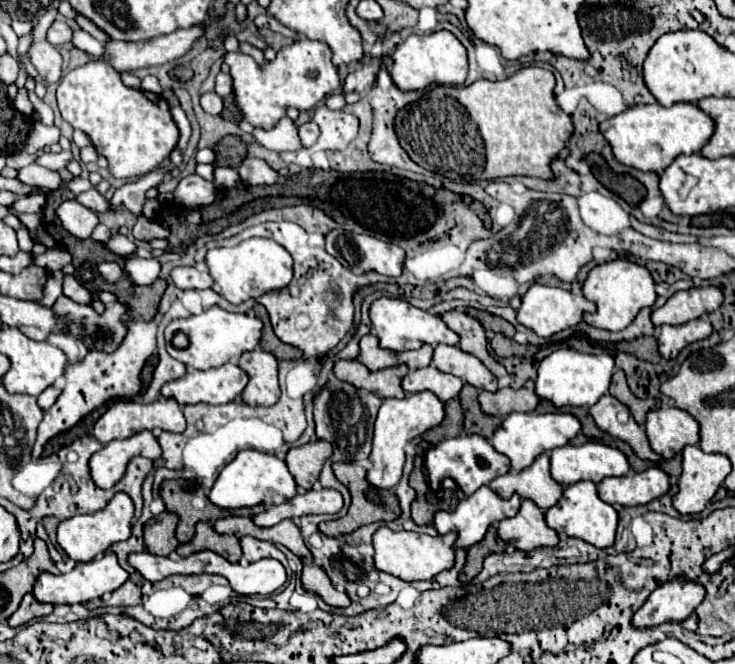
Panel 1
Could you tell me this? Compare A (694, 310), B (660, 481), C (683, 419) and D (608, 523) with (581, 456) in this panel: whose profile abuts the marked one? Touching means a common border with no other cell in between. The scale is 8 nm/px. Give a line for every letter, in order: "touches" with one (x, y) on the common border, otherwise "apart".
A: apart
B: touches (613, 476)
C: apart
D: touches (581, 480)

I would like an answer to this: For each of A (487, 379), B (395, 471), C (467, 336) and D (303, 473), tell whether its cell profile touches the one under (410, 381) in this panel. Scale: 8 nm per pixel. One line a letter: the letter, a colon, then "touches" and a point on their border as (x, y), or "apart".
A: touches (448, 372)
B: touches (430, 392)
C: apart
D: apart

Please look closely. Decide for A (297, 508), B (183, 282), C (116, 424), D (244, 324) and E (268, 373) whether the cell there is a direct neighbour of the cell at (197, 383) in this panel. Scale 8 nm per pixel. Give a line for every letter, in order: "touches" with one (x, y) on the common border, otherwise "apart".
A: apart
B: apart
C: touches (172, 398)
D: touches (212, 368)
E: touches (246, 374)

